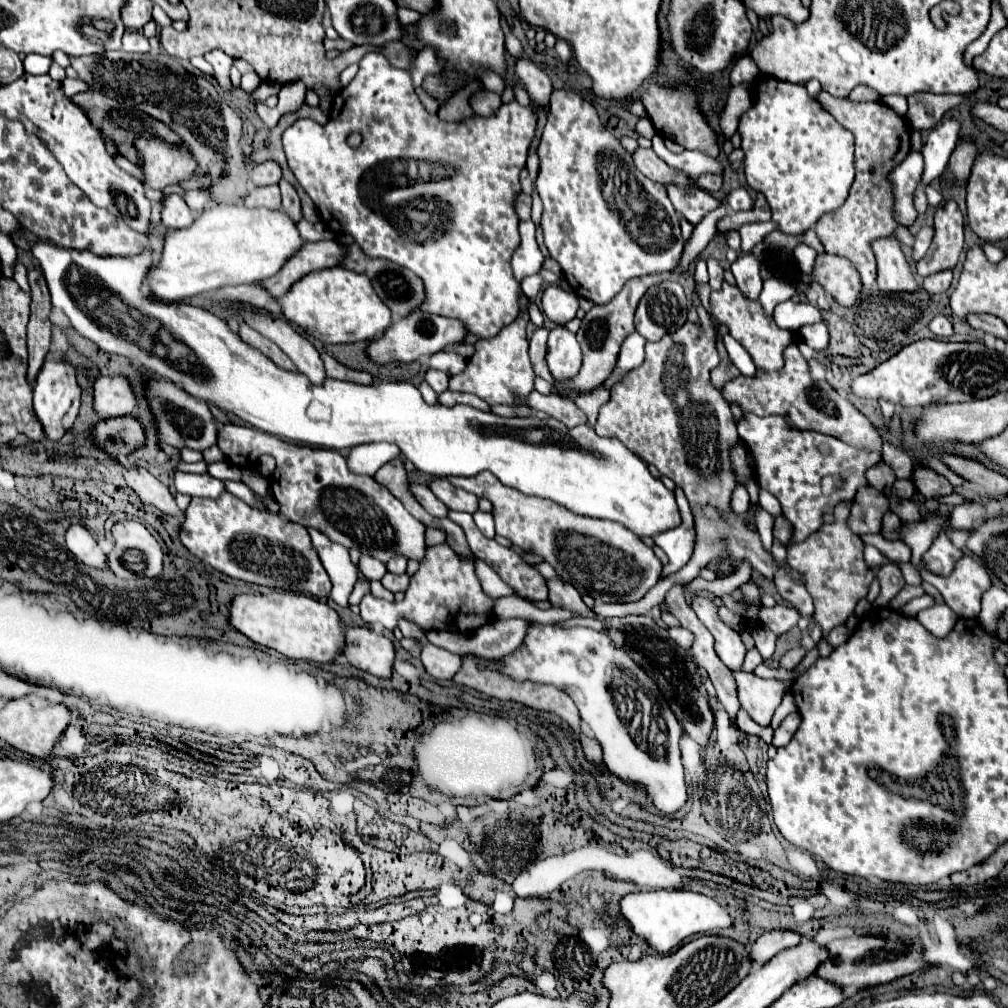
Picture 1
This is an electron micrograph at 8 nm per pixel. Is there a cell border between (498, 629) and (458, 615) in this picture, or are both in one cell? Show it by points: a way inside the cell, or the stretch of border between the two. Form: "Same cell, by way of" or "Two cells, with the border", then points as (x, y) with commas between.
Two cells, with the border (427, 631), (455, 631), (463, 634), (470, 634), (475, 633), (477, 630), (479, 630), (479, 628), (482, 628), (485, 624), (488, 624), (493, 618)

